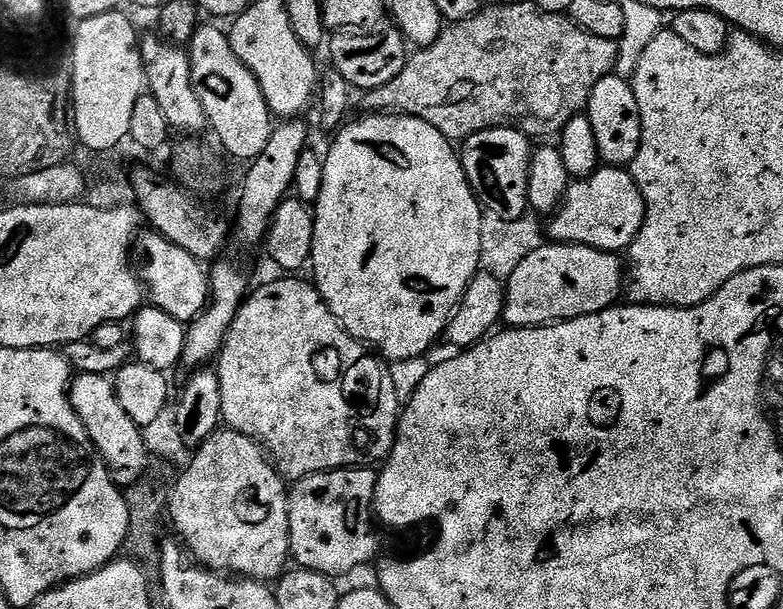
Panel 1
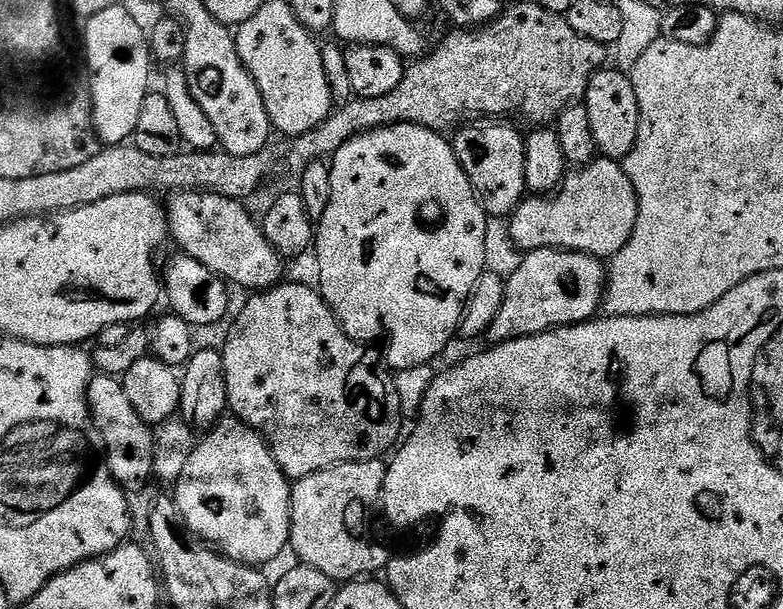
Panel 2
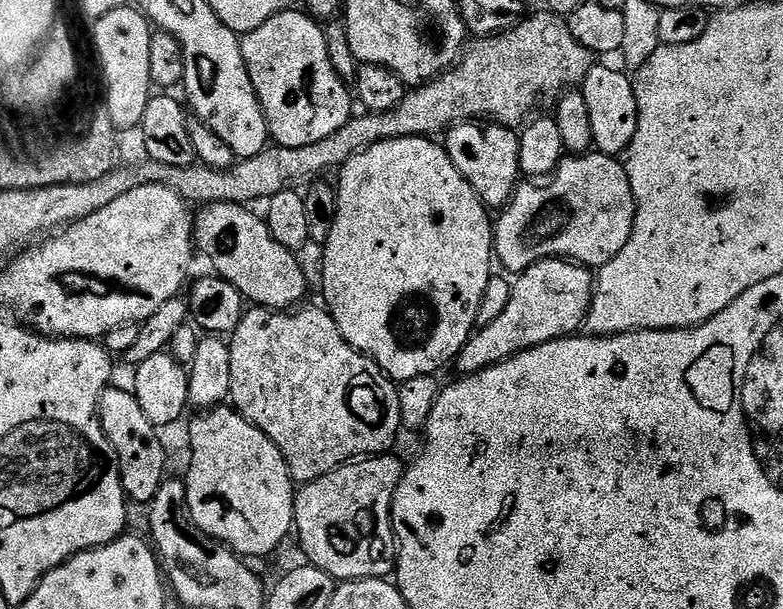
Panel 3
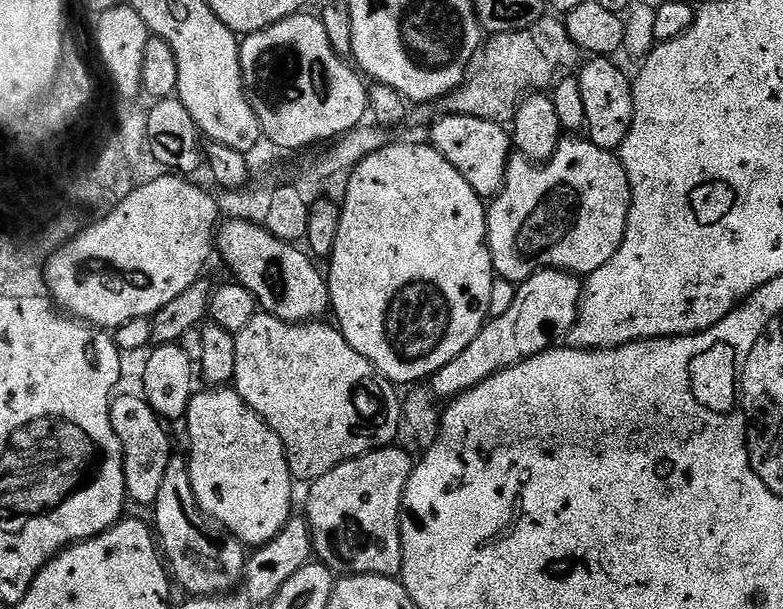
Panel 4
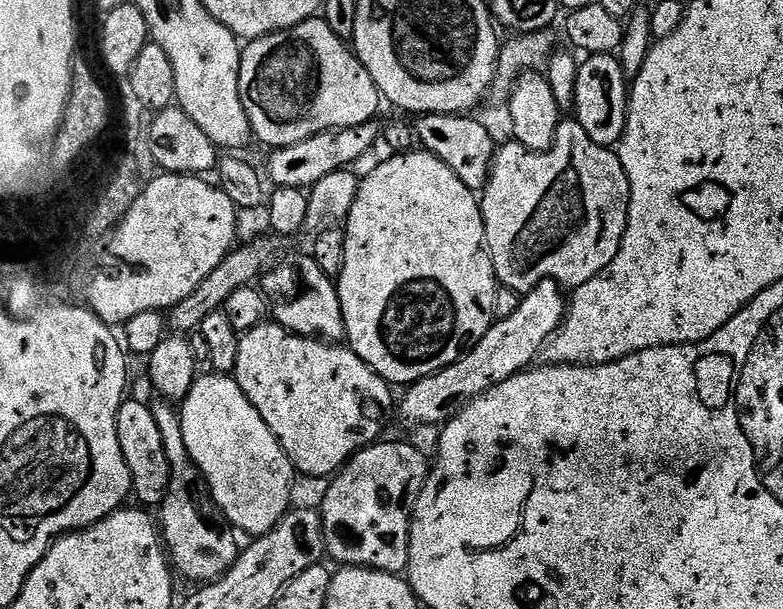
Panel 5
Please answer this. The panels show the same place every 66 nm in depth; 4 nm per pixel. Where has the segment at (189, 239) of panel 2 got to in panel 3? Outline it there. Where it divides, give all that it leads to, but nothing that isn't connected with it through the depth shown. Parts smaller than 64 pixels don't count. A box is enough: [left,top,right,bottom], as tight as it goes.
[194,204,308,310]

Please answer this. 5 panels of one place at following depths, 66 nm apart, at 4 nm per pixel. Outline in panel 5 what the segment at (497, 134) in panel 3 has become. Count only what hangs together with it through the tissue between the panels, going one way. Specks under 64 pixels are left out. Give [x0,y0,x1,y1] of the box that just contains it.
[414,114,498,190]

